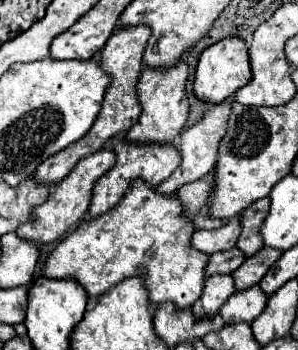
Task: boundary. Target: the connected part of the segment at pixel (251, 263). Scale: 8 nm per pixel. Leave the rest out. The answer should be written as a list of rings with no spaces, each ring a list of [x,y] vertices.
[[[261,249],[253,257],[247,257],[243,261],[243,265],[233,273],[237,291],[245,291],[249,287],[255,287],[265,277],[265,273],[269,271],[269,267],[279,257],[281,257],[281,253],[277,253],[277,249]]]

